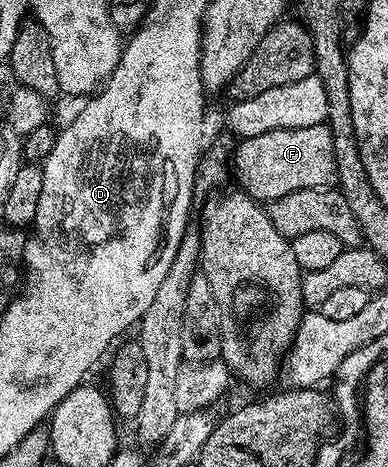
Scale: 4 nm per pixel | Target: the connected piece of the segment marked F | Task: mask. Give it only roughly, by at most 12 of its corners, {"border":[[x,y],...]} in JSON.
{"border":[[327,124],[265,131],[233,149],[254,201],[336,184]]}

